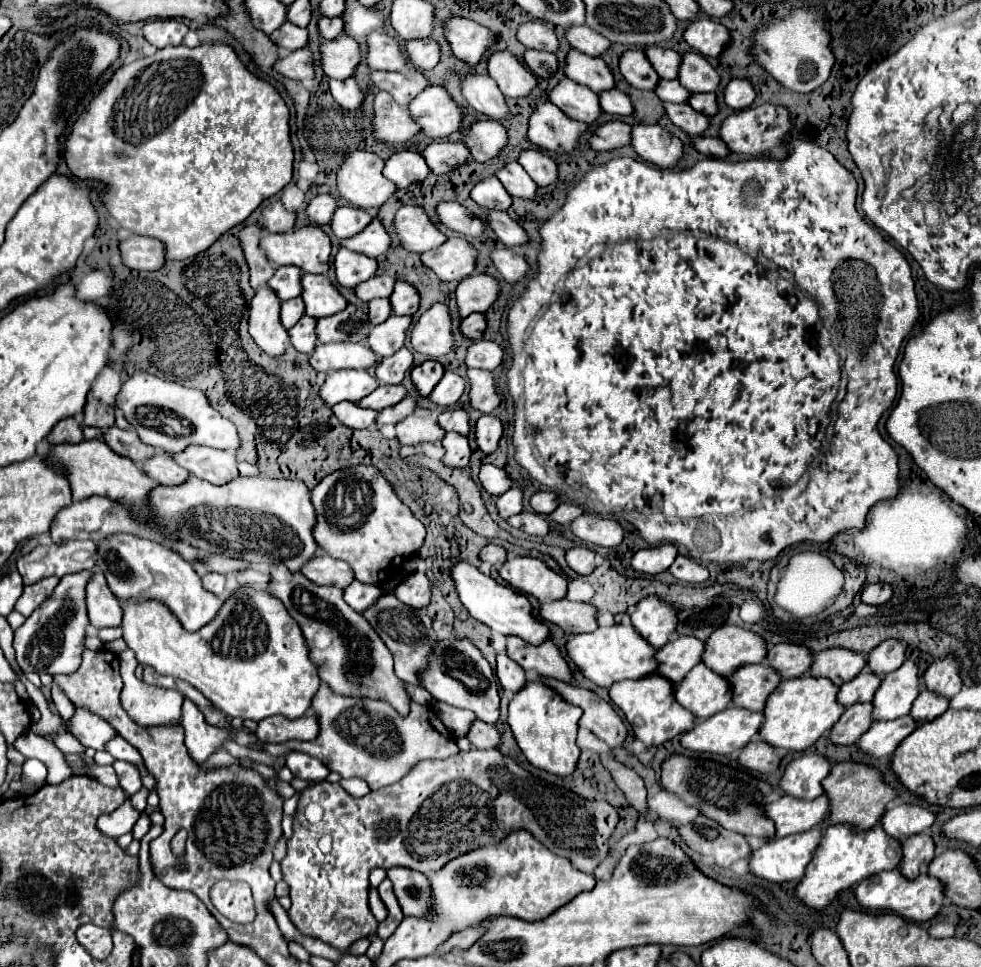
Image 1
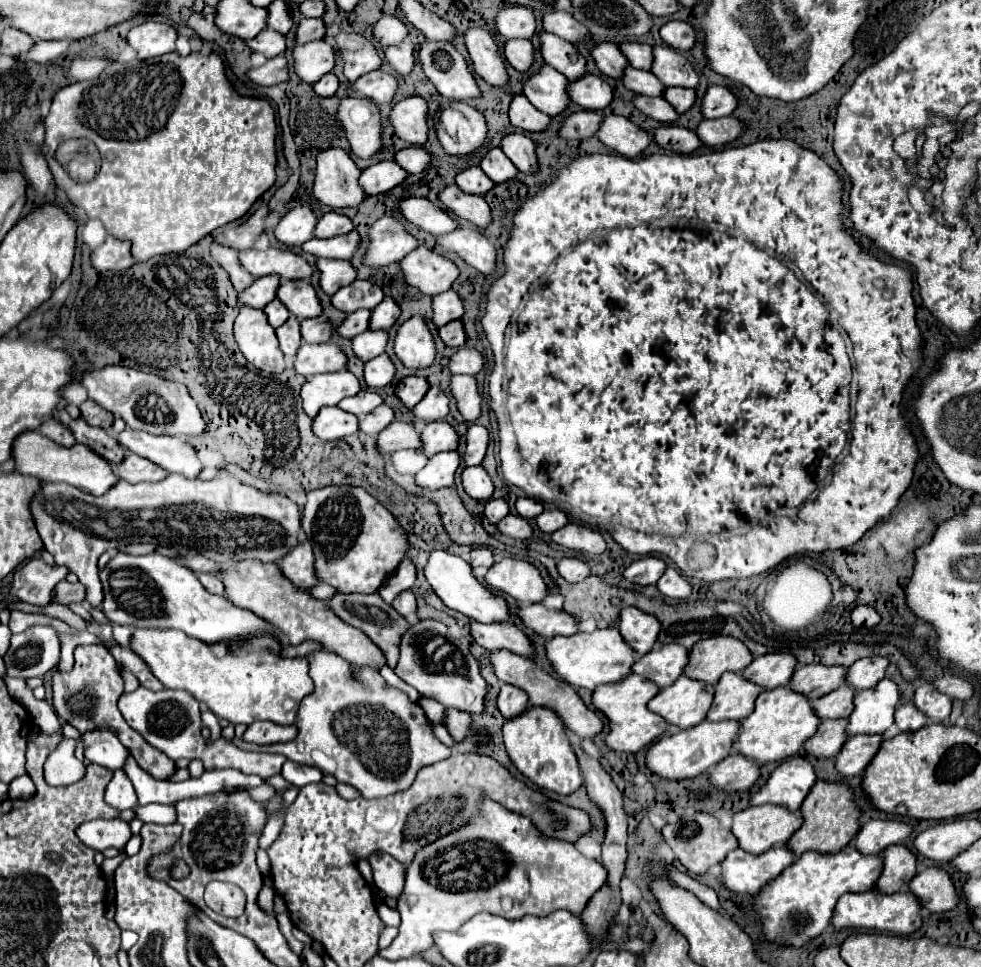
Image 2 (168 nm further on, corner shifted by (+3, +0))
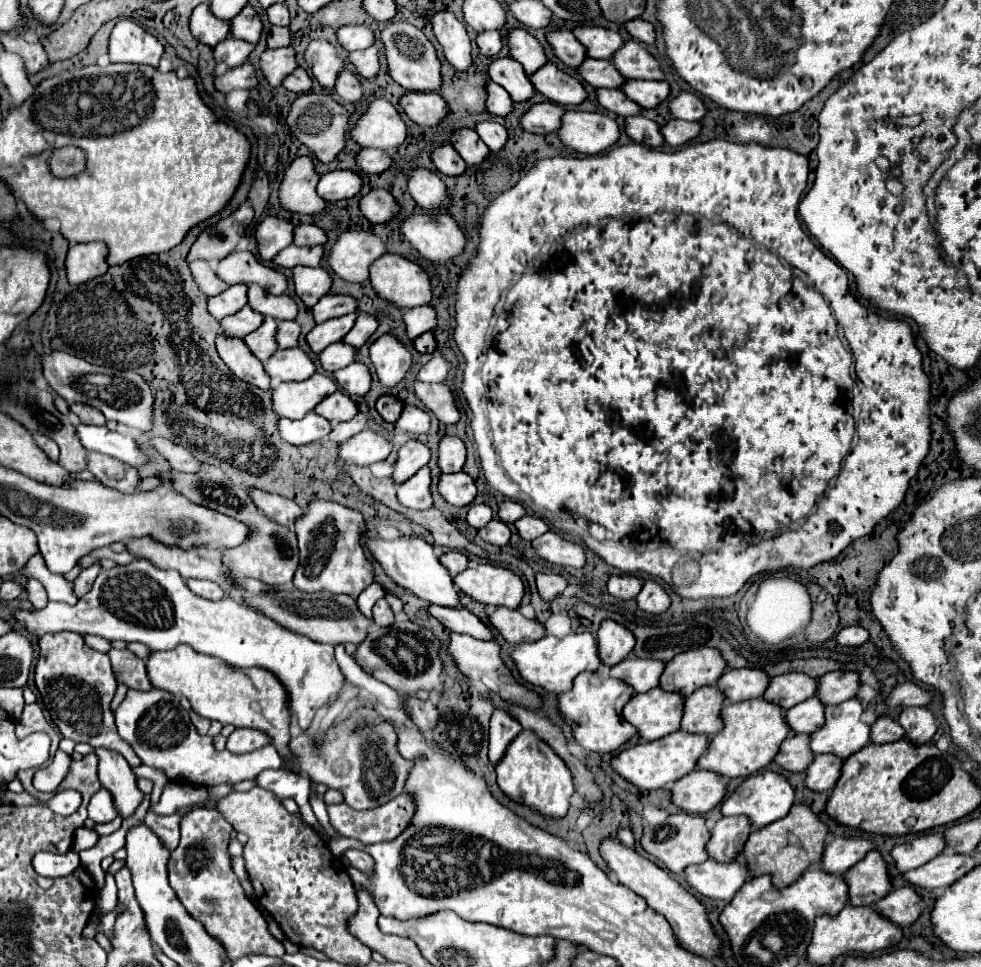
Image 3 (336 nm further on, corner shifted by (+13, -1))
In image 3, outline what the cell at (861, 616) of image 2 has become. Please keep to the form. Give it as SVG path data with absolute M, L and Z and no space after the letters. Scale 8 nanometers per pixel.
M850 625L850 627L844 627L838 635L836 635L836 641L838 645L842 647L860 647L868 641L868 631L864 627L858 627L858 625Z

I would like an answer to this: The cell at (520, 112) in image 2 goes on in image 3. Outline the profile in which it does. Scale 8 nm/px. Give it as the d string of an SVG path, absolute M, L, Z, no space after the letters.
M488 81L486 85L486 109L494 115L508 115L512 111L512 99L508 97L508 91L500 85L496 85L494 81Z

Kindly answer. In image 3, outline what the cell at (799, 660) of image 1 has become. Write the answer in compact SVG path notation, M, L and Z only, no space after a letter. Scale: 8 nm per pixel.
M728 669L718 679L718 689L728 703L762 697L770 677L760 669Z

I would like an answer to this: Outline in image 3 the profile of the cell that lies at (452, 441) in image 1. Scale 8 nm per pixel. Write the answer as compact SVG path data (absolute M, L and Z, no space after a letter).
M422 467L414 477L398 487L398 501L408 509L430 509L430 467Z

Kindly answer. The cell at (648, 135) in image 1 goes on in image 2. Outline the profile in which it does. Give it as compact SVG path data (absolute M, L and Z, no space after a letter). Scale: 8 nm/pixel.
M604 116L602 128L596 134L608 148L616 150L618 154L626 156L626 158L636 158L640 154L644 154L644 150L650 144L650 134L636 126L634 122L630 122L624 116Z

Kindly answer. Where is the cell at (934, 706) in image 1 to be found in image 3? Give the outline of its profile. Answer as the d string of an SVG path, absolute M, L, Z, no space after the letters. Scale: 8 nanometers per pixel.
M878 717L876 723L870 727L870 743L894 743L904 737L904 729L898 725L898 721L892 721L890 717Z

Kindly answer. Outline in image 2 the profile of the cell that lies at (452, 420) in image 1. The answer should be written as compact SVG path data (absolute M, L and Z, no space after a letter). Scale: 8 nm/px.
M440 420L440 422L428 422L422 428L422 442L424 442L424 454L430 458L444 450L456 450L458 448L458 432L452 424Z

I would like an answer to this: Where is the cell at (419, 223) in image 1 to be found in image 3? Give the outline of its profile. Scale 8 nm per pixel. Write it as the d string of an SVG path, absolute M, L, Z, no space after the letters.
M346 231L332 245L328 255L330 269L344 281L362 283L368 279L372 261L386 253L384 243L368 231Z

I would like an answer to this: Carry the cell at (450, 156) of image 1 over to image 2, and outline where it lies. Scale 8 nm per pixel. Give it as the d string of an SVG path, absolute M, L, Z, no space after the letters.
M410 146L406 150L400 150L394 160L398 160L398 164L410 172L410 174L420 174L422 170L430 168L430 162L432 162L432 154L422 148L422 146Z

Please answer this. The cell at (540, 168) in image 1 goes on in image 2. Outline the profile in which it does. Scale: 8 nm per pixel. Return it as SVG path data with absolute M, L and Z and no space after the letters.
M510 134L502 140L502 152L512 160L512 164L526 174L538 172L538 156L536 156L536 146L530 138L522 134Z

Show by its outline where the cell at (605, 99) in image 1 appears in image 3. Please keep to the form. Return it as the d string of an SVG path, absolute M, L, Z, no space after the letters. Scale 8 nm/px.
M554 63L542 65L536 73L528 75L538 93L558 105L580 105L586 99L586 91L578 79L560 71Z

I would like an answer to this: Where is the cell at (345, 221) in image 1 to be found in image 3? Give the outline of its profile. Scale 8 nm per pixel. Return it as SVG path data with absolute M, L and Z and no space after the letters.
M298 225L294 227L294 245L300 247L312 247L312 245L324 245L326 233L316 225Z

